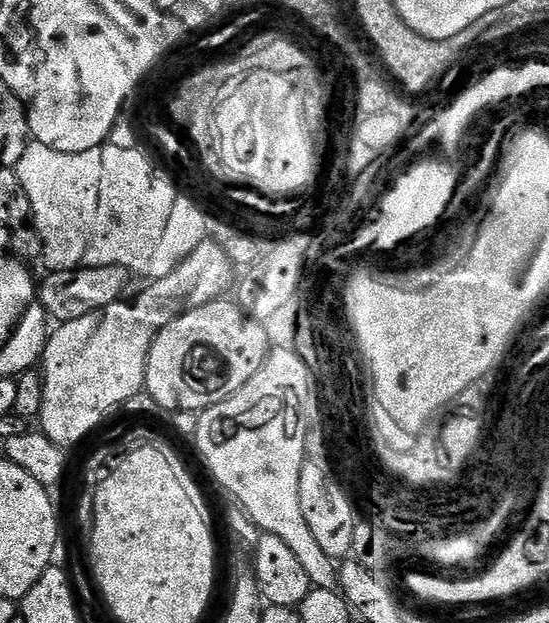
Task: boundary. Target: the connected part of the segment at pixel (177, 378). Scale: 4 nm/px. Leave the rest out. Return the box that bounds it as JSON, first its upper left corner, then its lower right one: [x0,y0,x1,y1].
[145,300,271,412]

